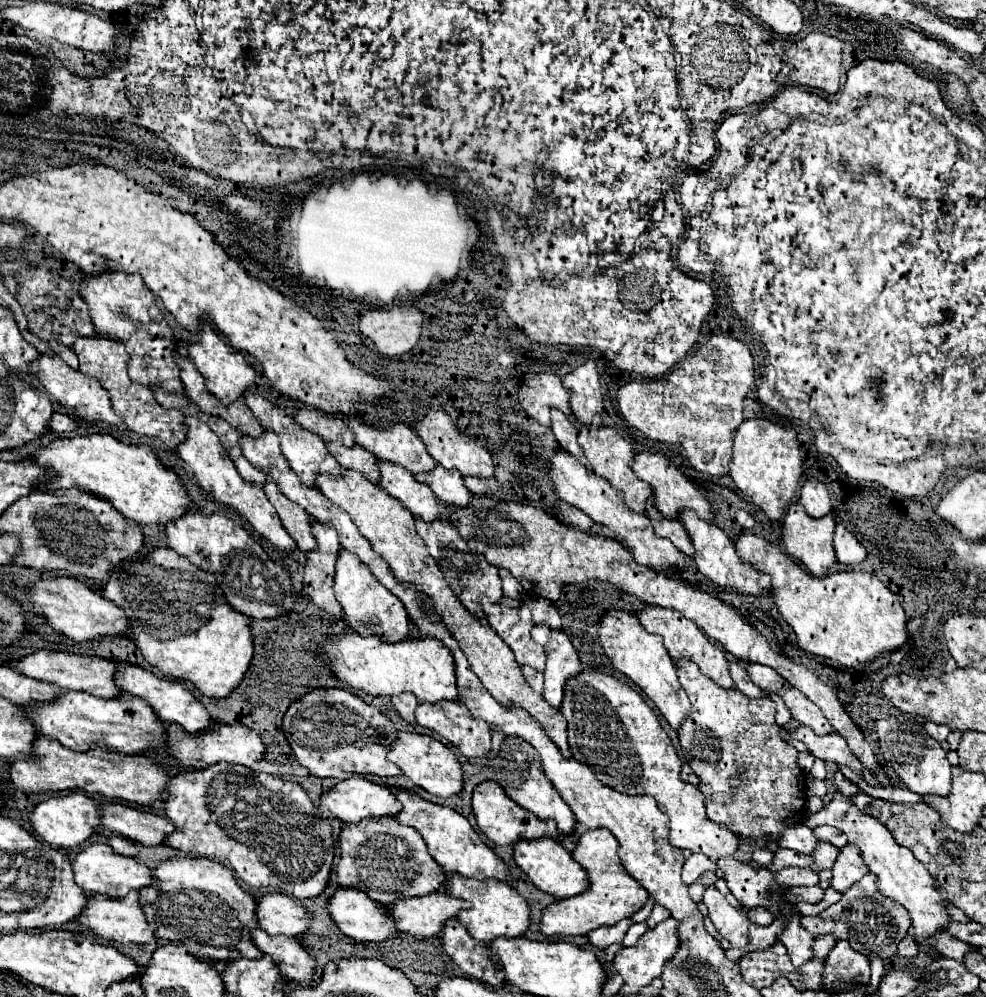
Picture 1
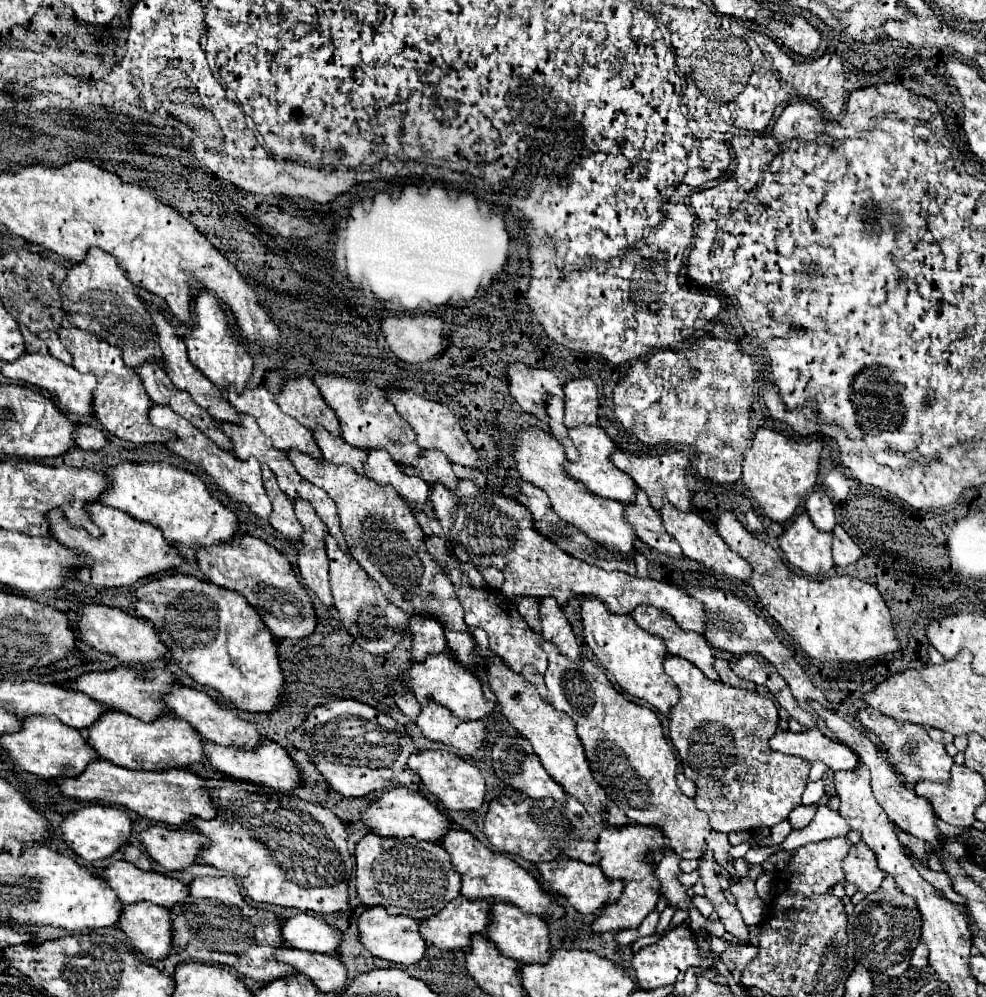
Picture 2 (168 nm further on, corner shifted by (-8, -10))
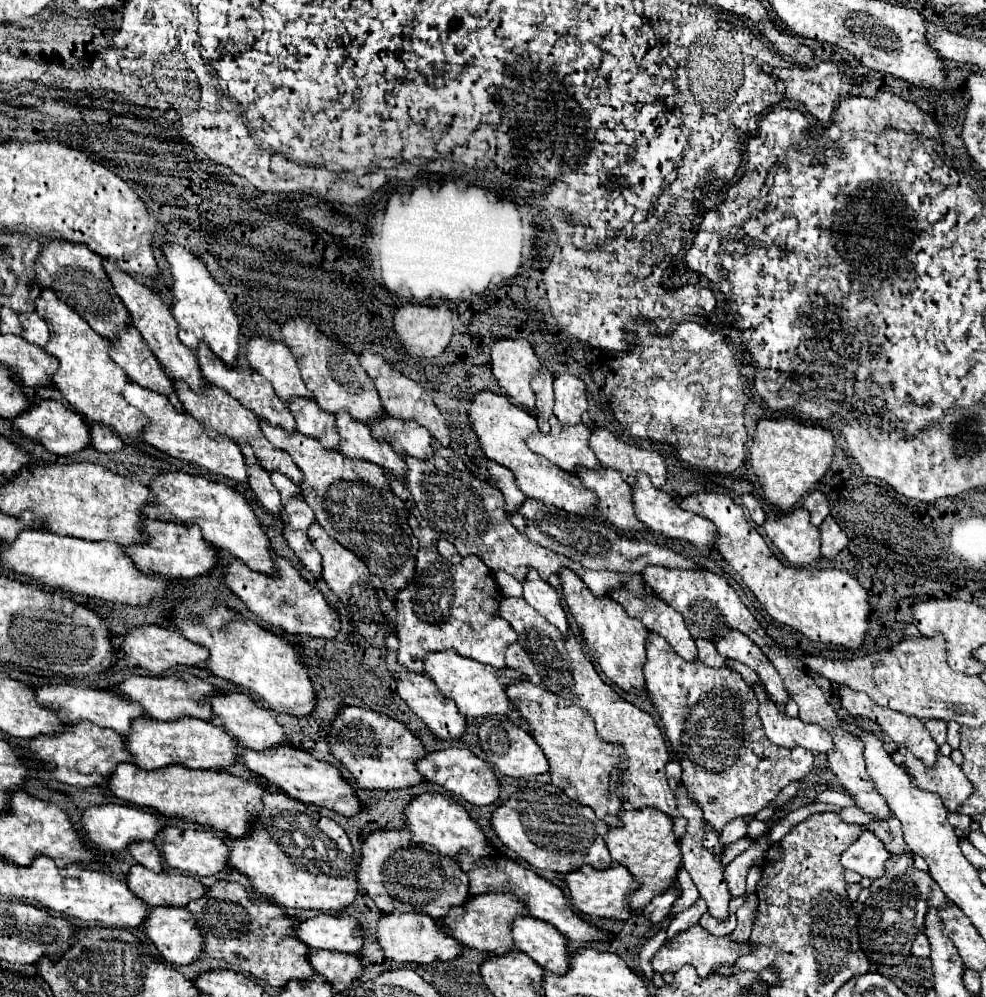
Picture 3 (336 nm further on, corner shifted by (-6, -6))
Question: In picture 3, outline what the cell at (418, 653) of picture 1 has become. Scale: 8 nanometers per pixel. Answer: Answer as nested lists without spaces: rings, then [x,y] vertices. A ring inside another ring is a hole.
[[[446,650],[446,652],[428,652],[426,658],[424,658],[424,666],[426,666],[426,676],[430,680],[434,680],[434,684],[438,686],[438,690],[442,694],[446,694],[446,698],[456,702],[458,710],[466,718],[478,718],[478,716],[486,716],[486,714],[508,714],[514,706],[506,698],[504,688],[508,684],[520,680],[520,678],[526,678],[518,670],[512,670],[512,668],[496,670],[496,668],[486,666],[478,660],[458,656],[456,652],[450,652],[450,650]]]

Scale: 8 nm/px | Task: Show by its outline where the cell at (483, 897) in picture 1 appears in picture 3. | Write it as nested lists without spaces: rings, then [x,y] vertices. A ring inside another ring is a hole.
[[[532,916],[514,918],[512,938],[516,948],[526,952],[544,970],[554,974],[566,972],[566,938],[552,924]]]

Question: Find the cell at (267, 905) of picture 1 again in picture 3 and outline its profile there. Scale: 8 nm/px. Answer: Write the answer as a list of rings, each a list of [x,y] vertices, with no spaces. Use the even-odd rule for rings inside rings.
[[[320,914],[300,922],[296,936],[310,948],[324,948],[344,954],[358,954],[364,942],[360,924],[352,916],[332,914]]]

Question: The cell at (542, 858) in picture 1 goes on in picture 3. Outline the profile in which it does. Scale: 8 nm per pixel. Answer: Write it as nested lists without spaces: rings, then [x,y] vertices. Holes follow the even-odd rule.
[[[612,864],[610,868],[598,870],[592,866],[582,866],[580,870],[574,872],[566,872],[560,874],[570,890],[570,900],[574,904],[574,908],[582,914],[590,914],[590,916],[600,916],[600,918],[616,918],[616,920],[626,920],[632,910],[626,906],[626,894],[630,890],[634,890],[638,884],[634,884],[634,878],[630,876],[630,872],[620,866],[620,864]]]

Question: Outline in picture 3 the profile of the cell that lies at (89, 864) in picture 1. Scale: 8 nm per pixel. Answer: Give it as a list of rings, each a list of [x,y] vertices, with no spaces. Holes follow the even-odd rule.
[[[134,864],[126,874],[128,888],[150,908],[154,906],[186,906],[190,900],[206,894],[206,886],[192,876],[178,872],[150,872],[142,864]]]

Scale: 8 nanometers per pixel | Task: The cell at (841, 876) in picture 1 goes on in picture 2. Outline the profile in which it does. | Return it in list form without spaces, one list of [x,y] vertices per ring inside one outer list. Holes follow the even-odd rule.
[[[858,842],[850,848],[848,856],[842,862],[842,870],[846,874],[846,882],[856,884],[858,890],[864,894],[876,892],[886,876],[878,868],[876,854],[864,842]]]

